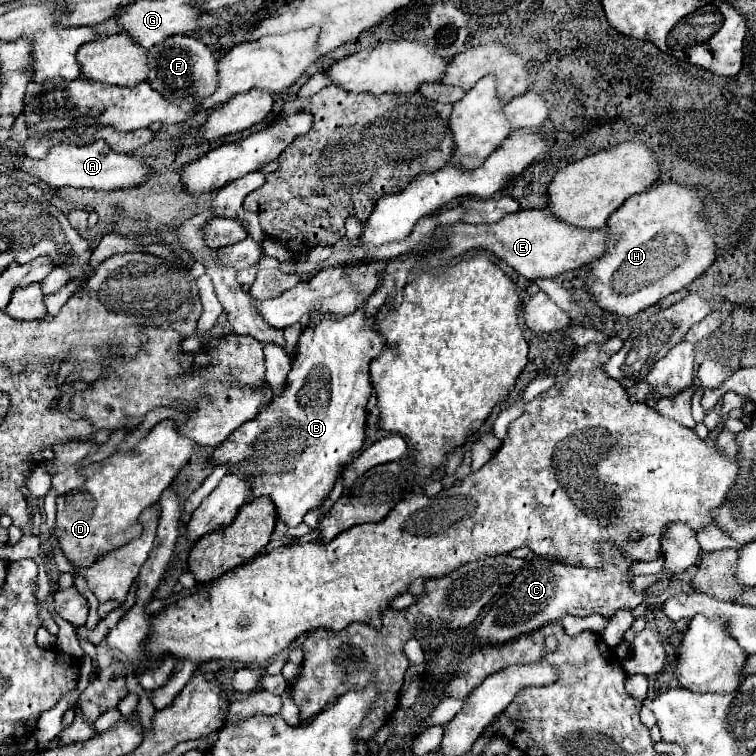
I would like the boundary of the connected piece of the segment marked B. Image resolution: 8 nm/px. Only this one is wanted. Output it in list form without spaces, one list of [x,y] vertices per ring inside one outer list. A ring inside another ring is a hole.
[[[362,303],[354,313],[338,317],[334,313],[314,311],[310,325],[302,331],[298,341],[298,355],[288,373],[288,391],[264,407],[258,419],[238,427],[214,453],[212,461],[216,465],[228,461],[230,471],[244,475],[252,483],[254,497],[268,495],[278,511],[278,517],[296,527],[302,523],[302,517],[320,507],[330,495],[334,483],[340,477],[340,471],[360,455],[364,445],[364,421],[366,421],[366,403],[372,391],[368,365],[384,349],[384,337],[374,329],[374,319],[366,315],[366,303]]]

